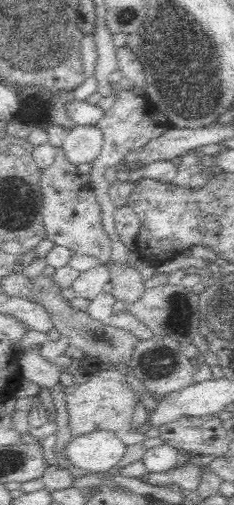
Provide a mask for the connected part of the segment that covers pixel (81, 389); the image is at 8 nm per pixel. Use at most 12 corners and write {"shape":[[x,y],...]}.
{"shape":[[97,370],[67,394],[72,435],[114,433],[141,443],[131,427],[138,394],[127,375]]}

